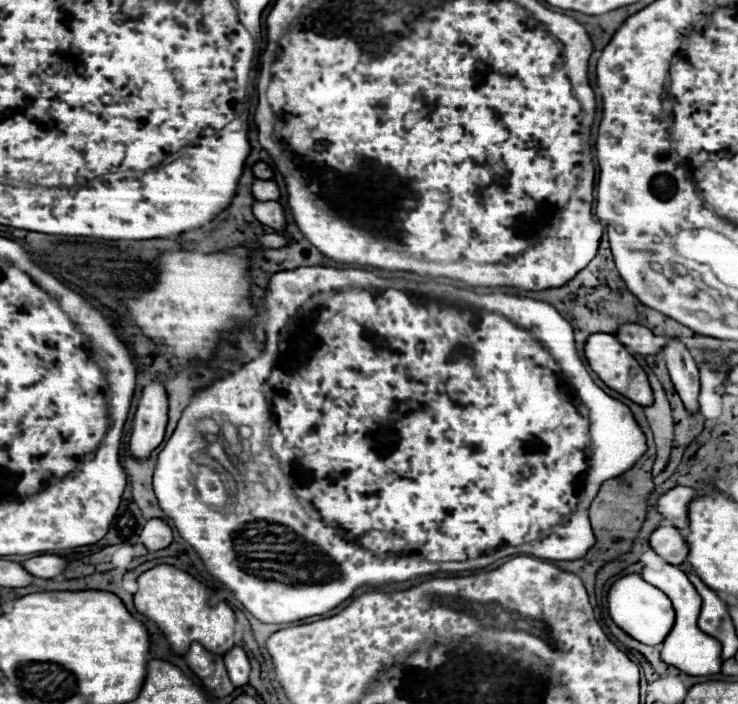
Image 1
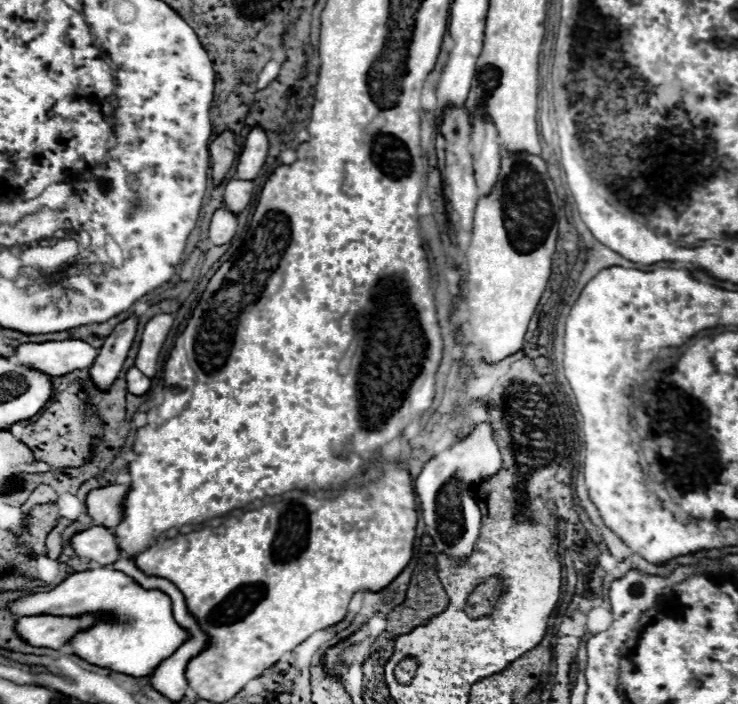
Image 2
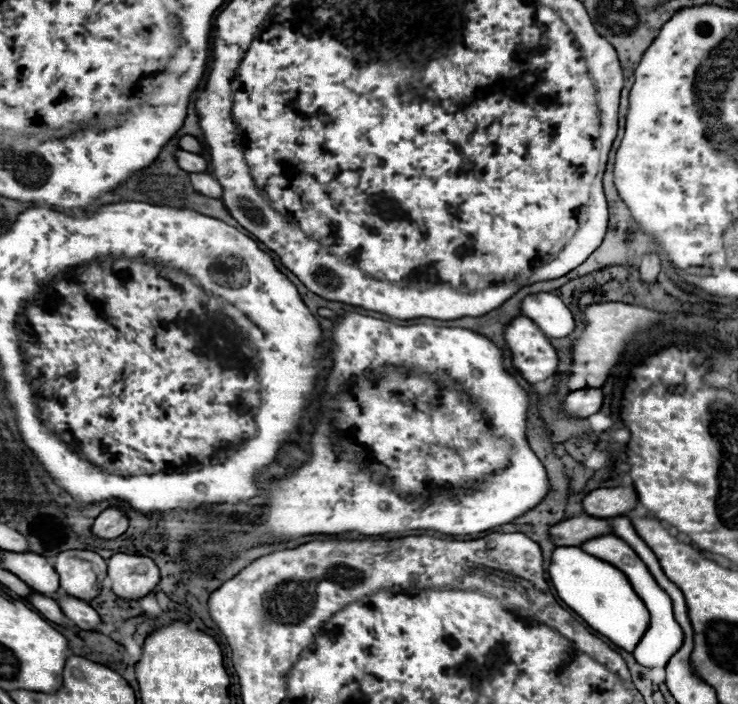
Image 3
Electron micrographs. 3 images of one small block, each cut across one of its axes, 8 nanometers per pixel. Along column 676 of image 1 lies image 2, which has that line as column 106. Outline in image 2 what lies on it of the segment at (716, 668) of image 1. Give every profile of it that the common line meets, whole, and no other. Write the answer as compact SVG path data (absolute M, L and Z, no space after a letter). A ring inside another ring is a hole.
M110 566L76 572L48 592L22 594L10 602L8 610L16 616L82 616L86 612L98 612L98 622L88 630L78 632L68 646L82 660L126 676L150 674L188 638L188 634L174 622L172 604L166 594L160 590L142 590L132 578Z

